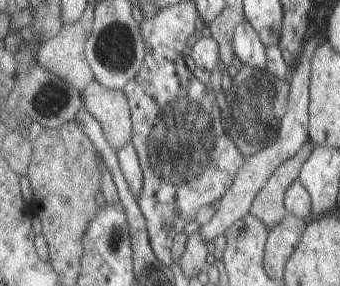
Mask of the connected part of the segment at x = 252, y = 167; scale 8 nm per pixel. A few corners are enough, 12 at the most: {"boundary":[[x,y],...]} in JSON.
{"boundary":[[316,39],[293,70],[280,138],[248,156],[206,242],[251,214],[279,167],[311,140]]}

